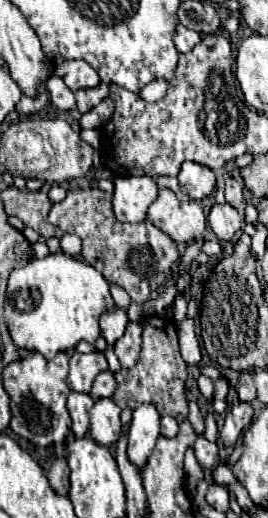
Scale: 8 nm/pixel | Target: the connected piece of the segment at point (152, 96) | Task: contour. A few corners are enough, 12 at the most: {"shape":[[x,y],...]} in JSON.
{"shape":[[152,80],[140,90],[146,102],[164,98],[168,82]]}

